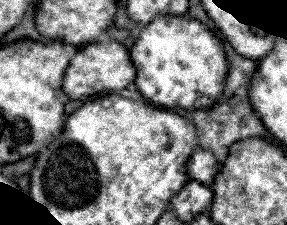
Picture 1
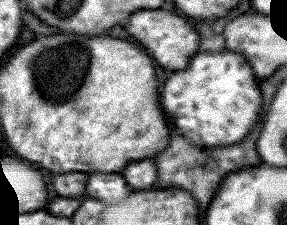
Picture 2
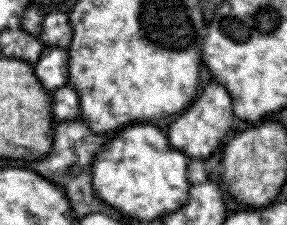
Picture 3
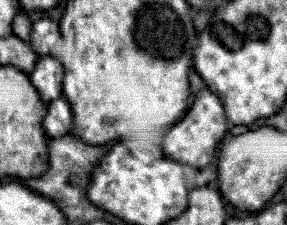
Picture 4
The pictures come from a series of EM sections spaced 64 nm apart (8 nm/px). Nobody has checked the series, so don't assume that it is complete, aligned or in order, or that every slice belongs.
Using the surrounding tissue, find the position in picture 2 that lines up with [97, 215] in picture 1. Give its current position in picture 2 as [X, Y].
[44, 119]

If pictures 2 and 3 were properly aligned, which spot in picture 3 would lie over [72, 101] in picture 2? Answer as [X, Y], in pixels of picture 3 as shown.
[138, 32]

